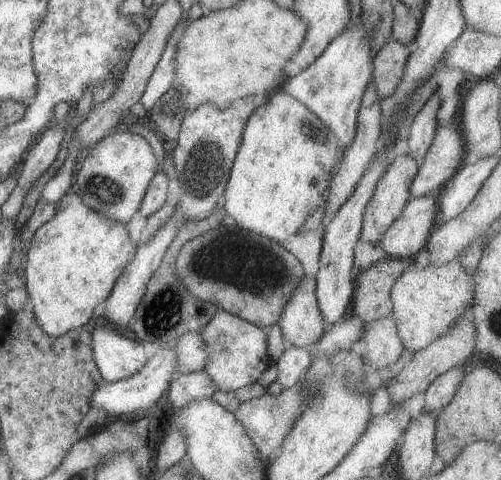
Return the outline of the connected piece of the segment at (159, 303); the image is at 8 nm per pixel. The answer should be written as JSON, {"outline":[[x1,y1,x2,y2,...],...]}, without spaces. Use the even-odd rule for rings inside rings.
{"outline":[[215,211,211,216,205,219,189,219,185,221,185,225,179,229,179,233,175,235,175,239,168,245,165,257,161,267,151,275,151,279,147,284,145,295,134,315,133,329,137,338,146,346,153,348,158,345,172,345,179,337,185,333,201,334,203,329,217,311,218,307,211,305,211,303,203,303,193,299,187,289,181,285,177,273,175,273,175,257,179,253,179,249,195,239,195,237,203,235,209,230,209,225,219,225,221,223,221,215,219,211],[159,311,161,311,161,327,159,327]]}

